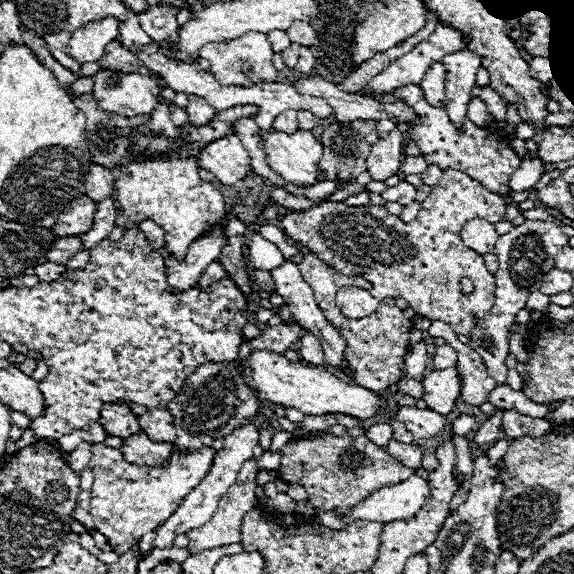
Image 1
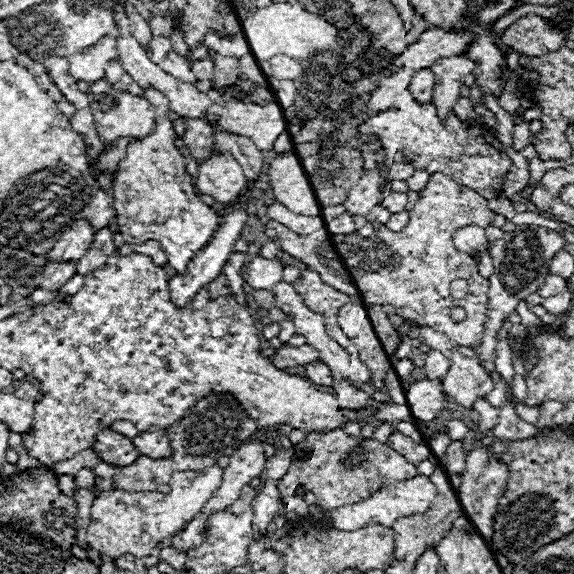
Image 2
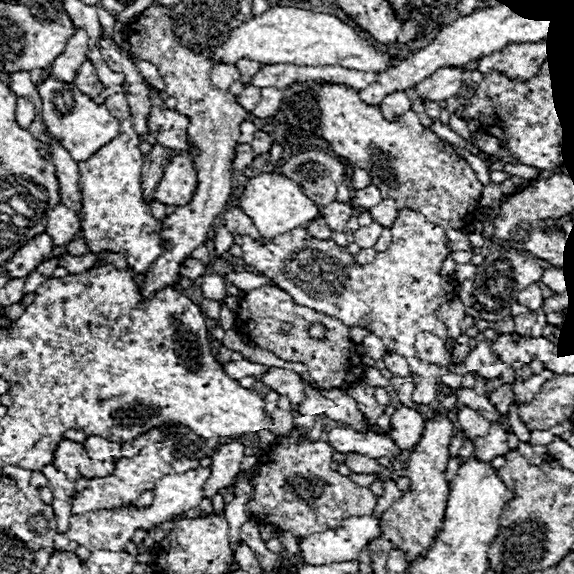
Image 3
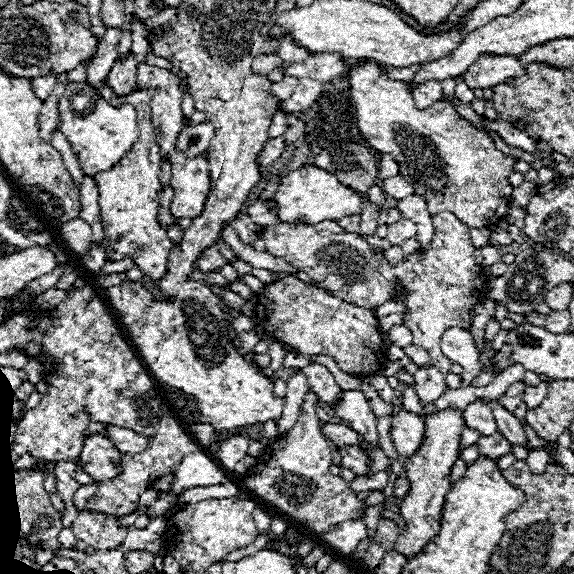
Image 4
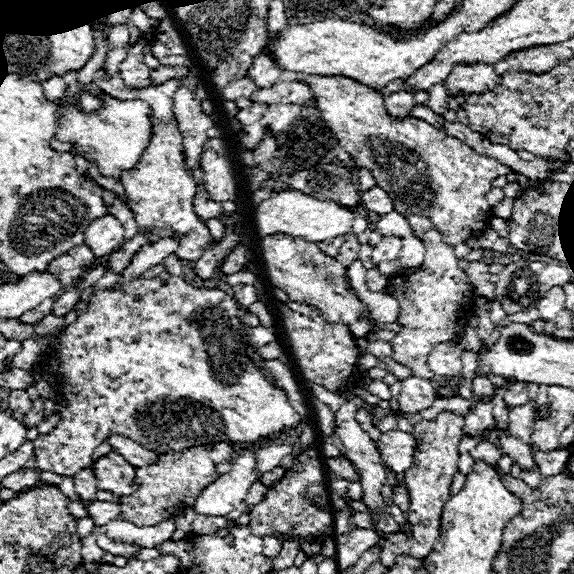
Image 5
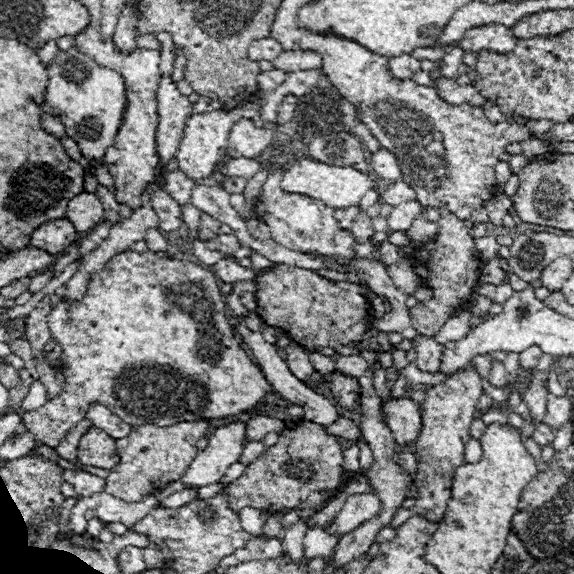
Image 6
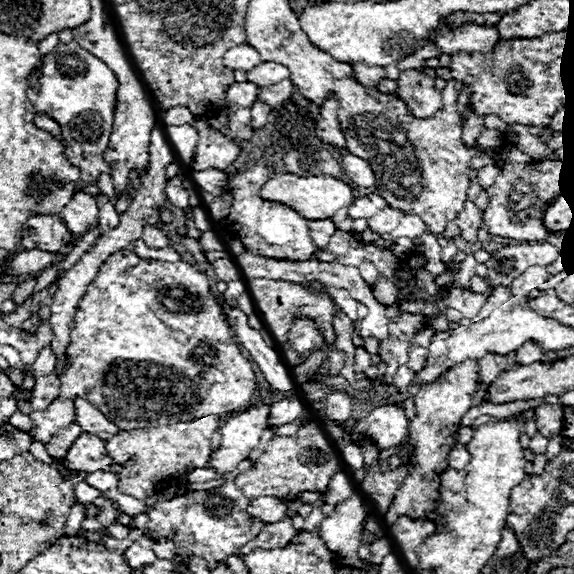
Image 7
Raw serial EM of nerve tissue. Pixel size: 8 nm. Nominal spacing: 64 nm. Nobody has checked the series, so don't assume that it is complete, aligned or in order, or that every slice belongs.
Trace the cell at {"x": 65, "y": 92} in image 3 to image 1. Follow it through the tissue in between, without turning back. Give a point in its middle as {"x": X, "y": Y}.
{"x": 124, "y": 94}

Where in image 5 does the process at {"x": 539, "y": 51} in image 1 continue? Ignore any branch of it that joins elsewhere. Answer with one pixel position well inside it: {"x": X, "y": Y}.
{"x": 538, "y": 59}

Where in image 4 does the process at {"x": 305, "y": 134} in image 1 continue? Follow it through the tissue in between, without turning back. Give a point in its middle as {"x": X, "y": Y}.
{"x": 309, "y": 195}

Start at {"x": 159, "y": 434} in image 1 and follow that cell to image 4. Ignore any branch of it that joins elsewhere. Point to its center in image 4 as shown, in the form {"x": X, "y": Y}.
{"x": 127, "y": 441}

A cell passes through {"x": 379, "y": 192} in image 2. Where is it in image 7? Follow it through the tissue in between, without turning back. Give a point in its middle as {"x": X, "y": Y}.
{"x": 341, "y": 242}

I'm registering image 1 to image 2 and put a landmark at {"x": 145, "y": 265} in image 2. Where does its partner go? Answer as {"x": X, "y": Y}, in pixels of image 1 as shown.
{"x": 143, "y": 242}

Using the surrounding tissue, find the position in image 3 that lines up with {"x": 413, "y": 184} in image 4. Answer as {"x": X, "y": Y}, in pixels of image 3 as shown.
{"x": 378, "y": 191}

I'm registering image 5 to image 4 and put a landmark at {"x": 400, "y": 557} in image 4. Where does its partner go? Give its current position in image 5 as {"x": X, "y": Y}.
{"x": 410, "y": 566}

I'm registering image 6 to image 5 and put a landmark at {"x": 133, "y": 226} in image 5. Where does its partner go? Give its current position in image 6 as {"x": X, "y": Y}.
{"x": 114, "y": 202}

